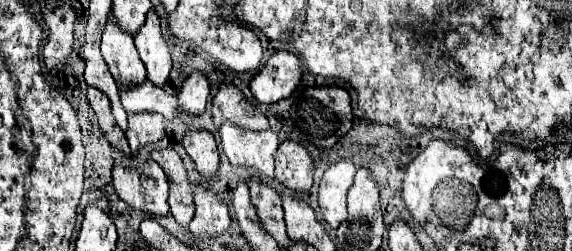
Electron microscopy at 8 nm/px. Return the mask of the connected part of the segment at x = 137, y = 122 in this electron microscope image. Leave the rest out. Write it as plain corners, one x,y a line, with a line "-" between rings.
130,114
128,116
128,144
132,154
136,156
138,150
150,142
158,142
164,138
164,118
158,114

